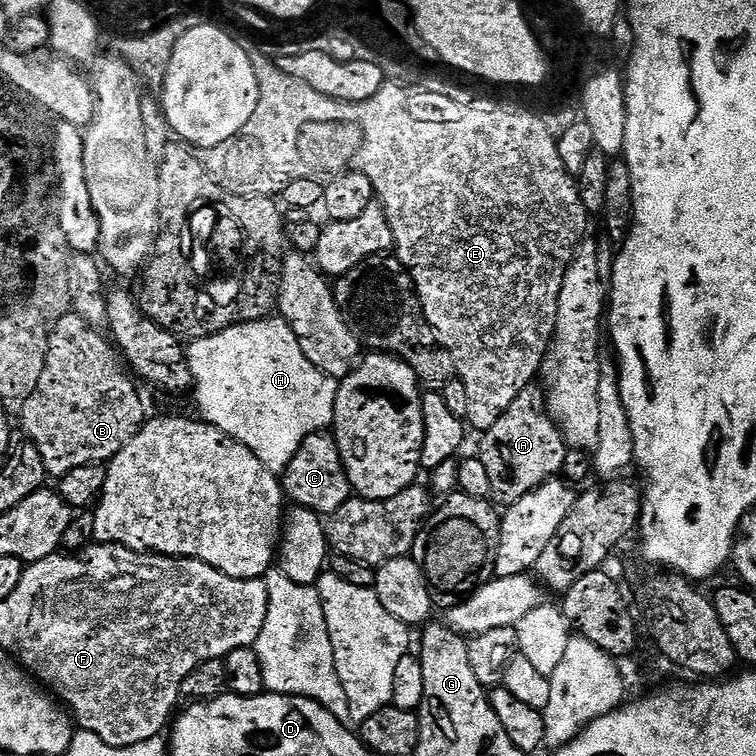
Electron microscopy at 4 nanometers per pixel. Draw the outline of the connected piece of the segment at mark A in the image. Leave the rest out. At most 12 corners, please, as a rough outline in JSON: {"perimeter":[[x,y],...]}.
{"perimeter":[[543,387],[483,433],[478,458],[504,506],[569,459]]}

